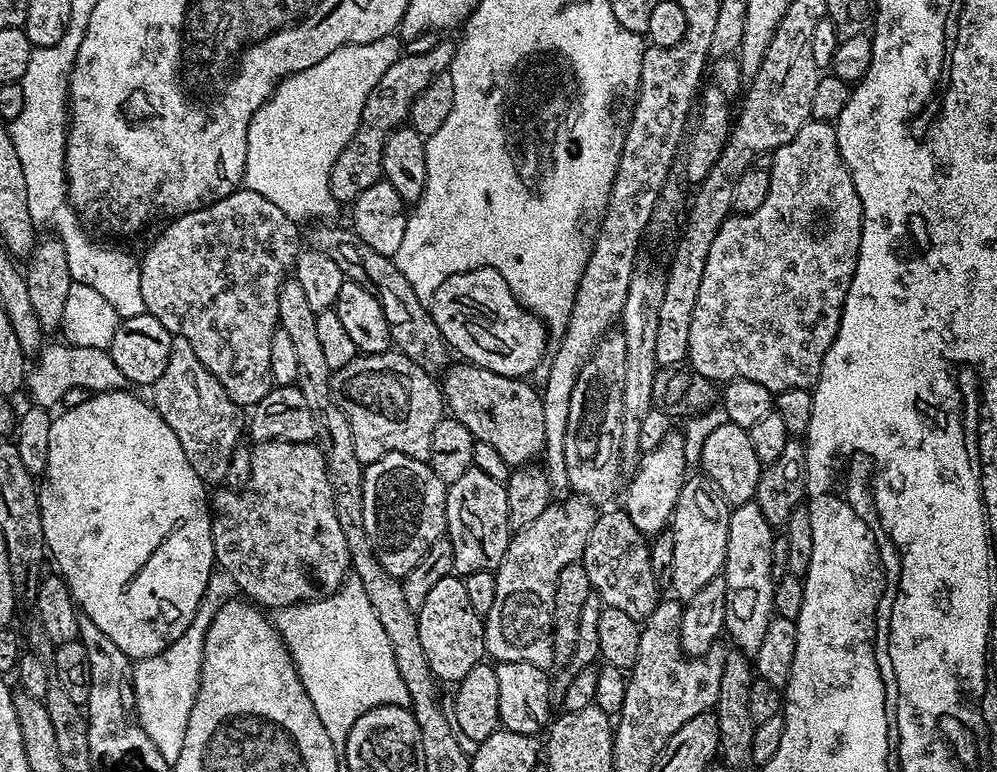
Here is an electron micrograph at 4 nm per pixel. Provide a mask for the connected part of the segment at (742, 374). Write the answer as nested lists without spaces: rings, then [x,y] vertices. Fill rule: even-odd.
[[[809,119],[789,144],[783,144],[781,148],[784,150],[784,164],[780,164],[780,168],[770,168],[772,181],[769,196],[765,198],[762,206],[753,213],[729,215],[724,225],[716,231],[716,237],[708,251],[708,265],[704,267],[704,280],[700,284],[700,297],[696,303],[696,319],[692,322],[692,333],[688,343],[691,370],[710,380],[753,380],[762,382],[762,386],[766,386],[772,393],[781,394],[789,389],[811,389],[820,378],[824,355],[830,350],[830,346],[836,340],[836,332],[840,329],[840,315],[844,313],[844,299],[848,296],[848,287],[852,284],[856,263],[862,258],[860,239],[865,239],[866,236],[864,204],[860,201],[852,175],[848,173],[848,168],[840,157],[840,143],[836,132],[828,132],[828,128],[824,128],[826,123]],[[808,216],[816,216],[816,248],[808,248],[808,252],[804,252],[804,244],[800,244],[804,236],[800,236],[800,232],[804,232],[804,220],[808,220]]]

